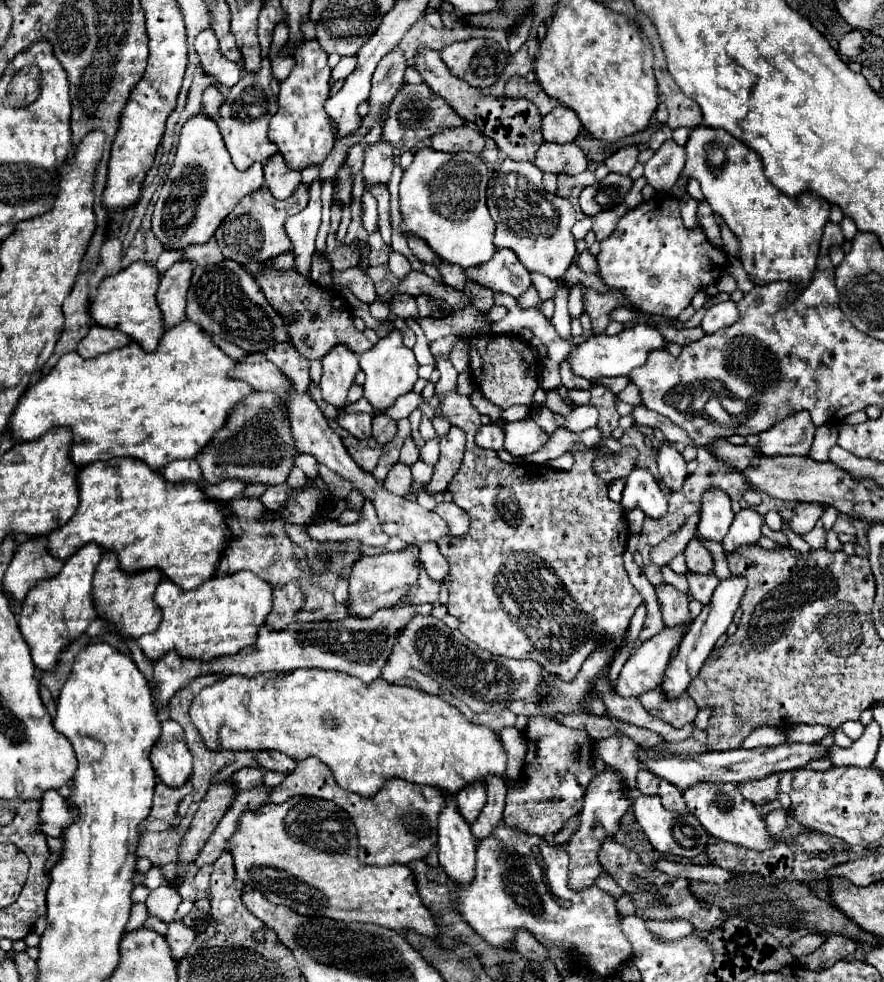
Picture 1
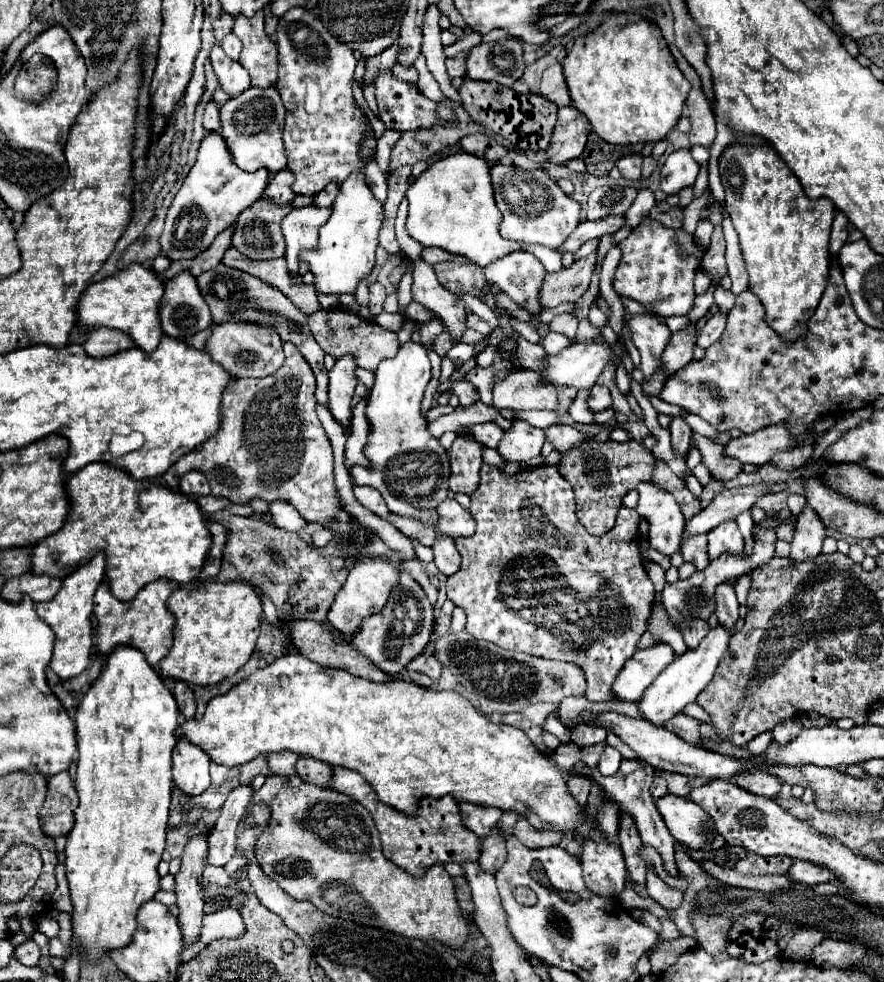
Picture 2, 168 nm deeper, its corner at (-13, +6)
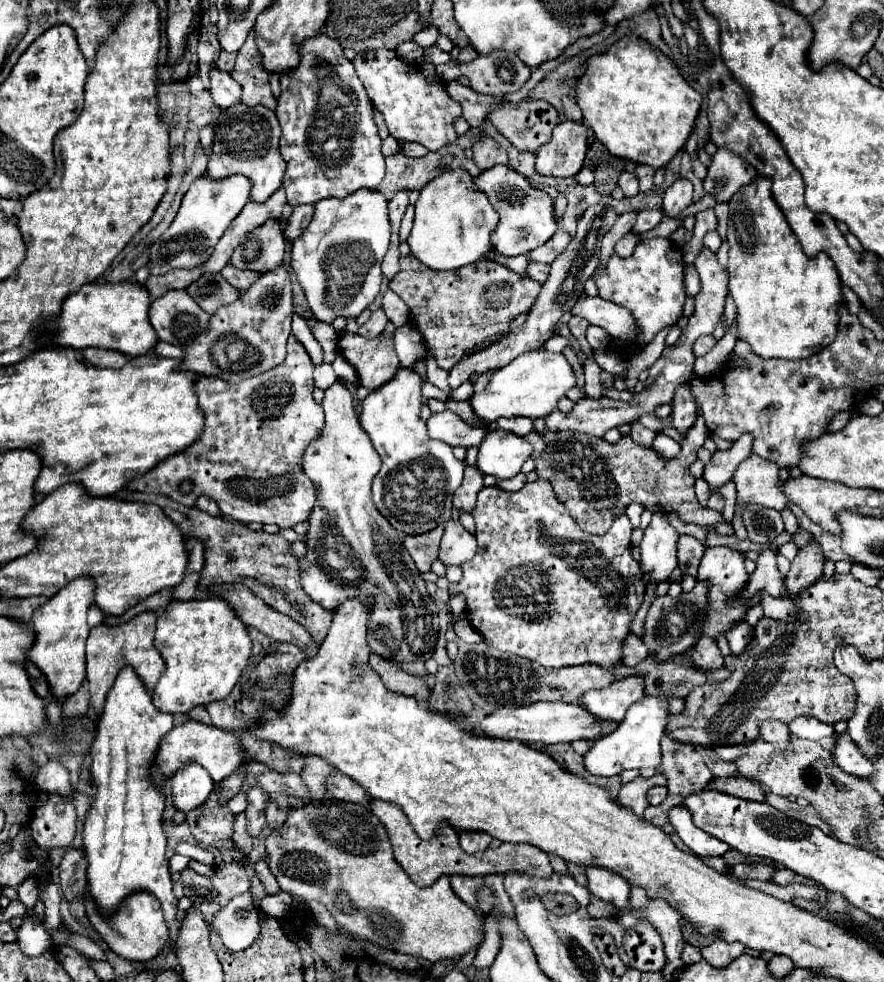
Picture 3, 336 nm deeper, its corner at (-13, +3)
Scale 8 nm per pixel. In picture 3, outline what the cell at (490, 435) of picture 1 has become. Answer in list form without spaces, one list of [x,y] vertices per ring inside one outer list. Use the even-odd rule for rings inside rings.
[[[445,410],[439,414],[433,414],[427,420],[427,428],[429,428],[429,436],[435,440],[443,440],[449,446],[479,446],[479,442],[483,442],[487,430],[481,428],[473,428],[469,424],[465,424],[457,414]]]

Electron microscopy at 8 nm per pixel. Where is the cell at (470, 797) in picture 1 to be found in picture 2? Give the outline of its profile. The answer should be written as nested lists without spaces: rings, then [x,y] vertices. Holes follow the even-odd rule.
[[[461,803],[459,809],[463,825],[481,839],[489,835],[501,817],[501,811],[493,811],[493,807],[473,807],[471,803]]]

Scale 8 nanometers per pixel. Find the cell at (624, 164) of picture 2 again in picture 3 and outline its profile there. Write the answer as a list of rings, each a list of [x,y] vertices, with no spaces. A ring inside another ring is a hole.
[[[623,172],[619,176],[619,186],[621,186],[625,196],[635,196],[639,192],[639,182],[637,182],[637,176],[633,172]]]

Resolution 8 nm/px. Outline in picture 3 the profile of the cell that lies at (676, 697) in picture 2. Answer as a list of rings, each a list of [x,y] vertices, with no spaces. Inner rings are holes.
[[[667,694],[665,698],[645,696],[641,702],[633,704],[613,734],[597,740],[589,748],[585,756],[585,768],[595,776],[617,776],[621,770],[627,770],[627,768],[637,768],[637,770],[657,768],[661,764],[659,740],[669,720],[669,700],[671,698],[673,694]]]

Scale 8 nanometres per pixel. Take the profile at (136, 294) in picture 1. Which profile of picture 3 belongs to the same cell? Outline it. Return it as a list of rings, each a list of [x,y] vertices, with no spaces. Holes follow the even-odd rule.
[[[105,282],[105,284],[85,284],[81,286],[79,292],[69,294],[63,302],[61,308],[61,318],[53,320],[51,326],[47,326],[49,332],[53,332],[53,346],[71,346],[75,350],[87,348],[87,346],[99,346],[99,348],[113,348],[113,350],[121,350],[123,354],[129,356],[143,356],[145,352],[151,352],[155,348],[155,344],[159,342],[151,322],[149,322],[149,306],[151,306],[151,298],[149,294],[145,294],[145,286],[137,284],[137,282]]]

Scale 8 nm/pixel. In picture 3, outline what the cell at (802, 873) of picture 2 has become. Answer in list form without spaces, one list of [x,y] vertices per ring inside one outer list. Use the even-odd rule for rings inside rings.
[[[779,868],[773,876],[773,882],[785,886],[785,884],[791,884],[791,882],[797,882],[797,884],[813,884],[811,878],[801,878],[799,874],[793,874],[793,870],[785,870],[785,868]]]

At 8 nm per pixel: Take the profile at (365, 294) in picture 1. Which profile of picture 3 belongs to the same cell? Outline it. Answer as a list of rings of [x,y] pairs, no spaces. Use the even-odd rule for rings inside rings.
[[[377,308],[371,312],[371,318],[359,328],[359,334],[367,336],[367,338],[375,338],[377,334],[381,334],[385,324],[387,324],[387,316],[385,316],[383,308]]]

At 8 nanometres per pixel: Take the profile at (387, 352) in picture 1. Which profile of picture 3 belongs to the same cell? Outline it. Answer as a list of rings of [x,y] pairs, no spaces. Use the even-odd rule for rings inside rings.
[[[399,366],[391,382],[385,382],[385,386],[379,386],[361,402],[361,426],[369,434],[371,444],[383,462],[377,478],[373,480],[373,502],[377,510],[381,510],[381,514],[391,522],[391,526],[401,534],[423,534],[447,522],[451,518],[453,492],[461,486],[463,480],[461,460],[453,456],[449,444],[431,440],[425,420],[419,418],[423,406],[423,382],[425,380],[413,368]],[[403,466],[411,466],[419,486],[409,490],[409,496],[413,498],[407,498],[407,502],[397,502],[397,470]],[[431,466],[435,466],[435,470]],[[387,494],[391,494],[395,508],[391,504],[387,506]]]

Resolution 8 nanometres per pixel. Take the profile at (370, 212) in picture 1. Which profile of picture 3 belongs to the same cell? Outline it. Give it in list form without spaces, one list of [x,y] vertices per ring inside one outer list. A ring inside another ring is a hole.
[[[317,34],[309,42],[299,44],[299,56],[299,66],[281,74],[281,96],[275,110],[283,128],[279,150],[287,162],[283,178],[287,202],[299,206],[323,198],[343,200],[359,188],[375,190],[385,176],[385,156],[381,154],[373,106],[353,70],[353,62],[325,34]],[[327,140],[337,142],[335,150],[327,150]],[[313,150],[323,150],[329,160],[323,162]]]

